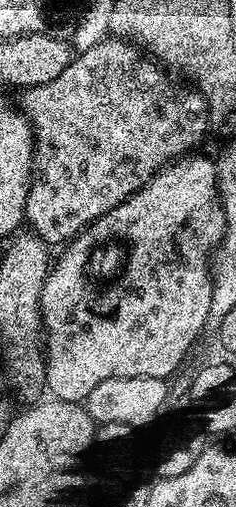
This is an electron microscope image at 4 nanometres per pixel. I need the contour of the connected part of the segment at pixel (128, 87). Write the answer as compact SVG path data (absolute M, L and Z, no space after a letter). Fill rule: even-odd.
M108 37L104 41L100 41L100 45L94 45L92 49L77 52L71 58L68 69L64 69L64 73L60 73L60 77L56 77L44 85L25 88L21 92L20 110L30 120L30 130L34 133L34 169L30 181L30 192L26 198L25 222L28 224L29 230L36 232L48 245L65 244L73 239L78 232L86 230L104 213L116 209L116 205L125 203L126 199L135 195L156 172L197 148L194 146L210 131L208 105L201 93L195 91L193 86L183 85L181 82L173 83L173 81L178 82L171 78L153 58L147 57L133 43L127 43L124 39Z

